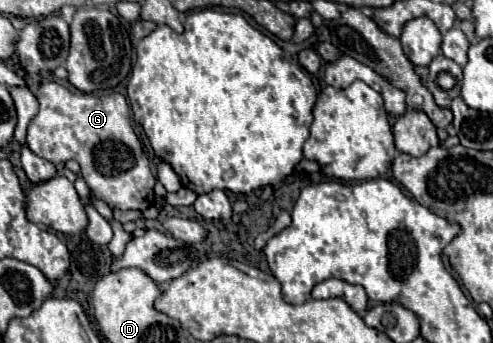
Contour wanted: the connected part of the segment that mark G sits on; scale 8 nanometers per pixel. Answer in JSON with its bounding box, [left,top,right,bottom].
[26,80,156,212]

